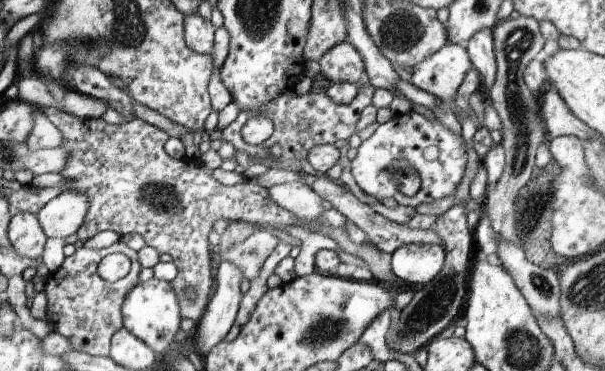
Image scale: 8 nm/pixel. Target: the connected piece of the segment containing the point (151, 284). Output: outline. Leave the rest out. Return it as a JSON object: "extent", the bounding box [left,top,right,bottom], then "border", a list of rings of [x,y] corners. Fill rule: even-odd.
{"extent":[123,277,179,355],"border":[[[155,277],[135,286],[123,305],[124,327],[133,332],[141,341],[144,341],[158,355],[163,355],[165,349],[175,341],[179,331],[179,301],[173,293],[173,285],[169,281]]]}

